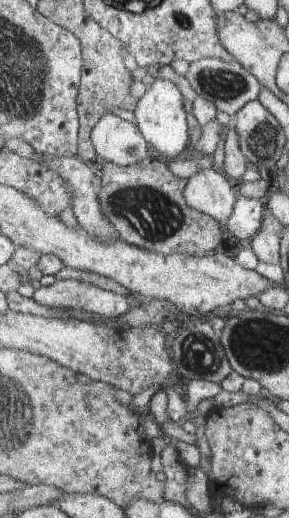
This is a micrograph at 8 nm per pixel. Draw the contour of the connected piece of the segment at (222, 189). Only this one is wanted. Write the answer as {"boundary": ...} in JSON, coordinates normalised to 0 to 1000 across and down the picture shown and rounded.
{"boundary":[[[734,324],[685,330],[654,342],[640,380],[657,398],[699,405],[747,421],[772,436],[806,411],[817,363],[799,359],[782,338],[765,338]]]}

